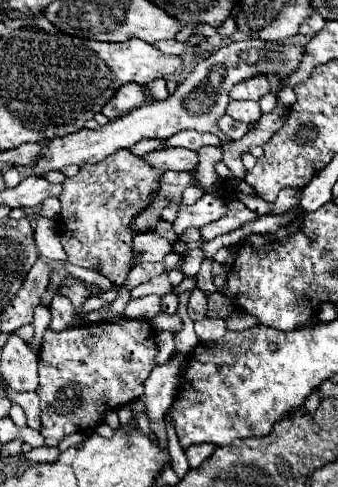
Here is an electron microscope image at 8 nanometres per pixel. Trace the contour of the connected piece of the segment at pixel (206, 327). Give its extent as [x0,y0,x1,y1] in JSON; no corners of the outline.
[196,318,228,340]

